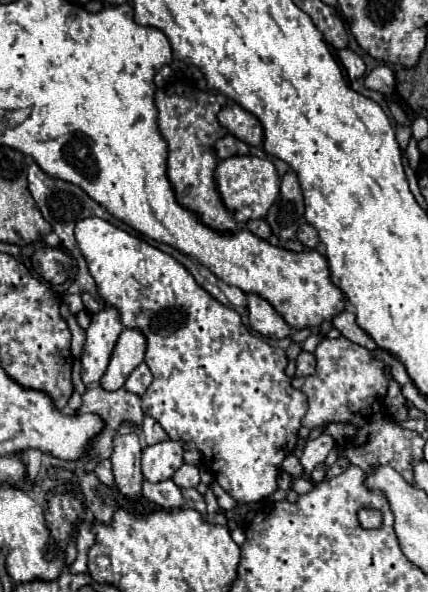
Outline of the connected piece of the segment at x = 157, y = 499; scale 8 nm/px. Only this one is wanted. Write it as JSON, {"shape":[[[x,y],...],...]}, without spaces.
{"shape":[[[143,481],[143,497],[153,501],[155,505],[163,507],[163,509],[179,509],[183,505],[183,497],[181,497],[181,489],[171,481],[161,481],[161,483],[149,483]]]}

